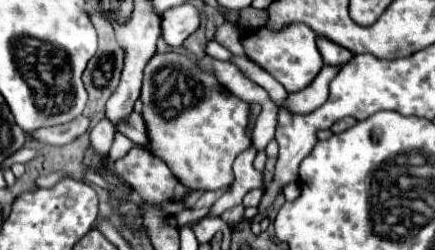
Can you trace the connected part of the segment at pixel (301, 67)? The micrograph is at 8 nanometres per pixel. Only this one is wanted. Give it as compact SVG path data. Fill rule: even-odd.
M294 24L288 26L282 32L270 32L266 28L258 28L252 34L248 34L242 44L246 54L258 62L264 70L268 70L270 74L274 74L274 78L288 90L288 92L300 92L302 88L306 88L316 74L322 70L324 62L318 54L316 42L314 42L314 32L308 26L302 24Z

